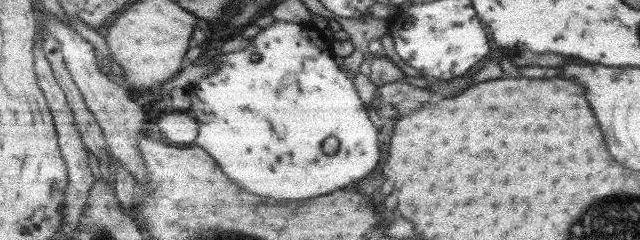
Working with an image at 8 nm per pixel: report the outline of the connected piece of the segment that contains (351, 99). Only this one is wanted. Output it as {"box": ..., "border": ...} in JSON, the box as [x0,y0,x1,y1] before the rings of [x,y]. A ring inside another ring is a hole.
{"box":[188,19,381,200],"border":[[[277,19],[252,42],[243,51],[216,56],[213,61],[220,61],[220,69],[188,89],[193,99],[189,113],[197,116],[201,124],[197,144],[209,150],[233,180],[259,196],[279,200],[317,198],[367,178],[381,160],[379,134],[371,124],[373,112],[362,99],[354,76],[335,60],[326,33],[310,24]],[[257,56],[261,56],[259,62],[255,60]],[[331,136],[337,136],[343,144],[337,156],[323,152],[323,144]]]}

